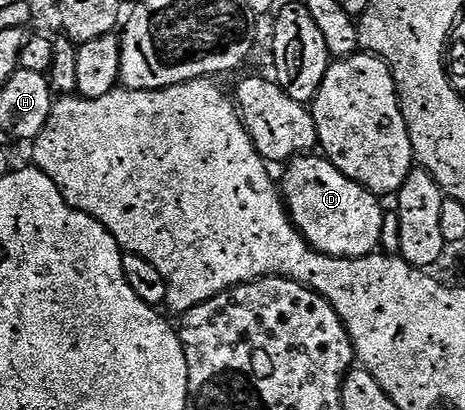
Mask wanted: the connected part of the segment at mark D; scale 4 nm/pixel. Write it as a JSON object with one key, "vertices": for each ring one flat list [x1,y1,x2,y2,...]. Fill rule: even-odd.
{"vertices":[[297,156,286,166,288,171,284,174,284,186,282,182,282,197,293,226,319,254,329,254,332,258,367,258,369,254,377,253,386,213,385,207,380,207,381,199,354,180,342,176,342,172,338,172,327,158,312,157,316,156]]}

